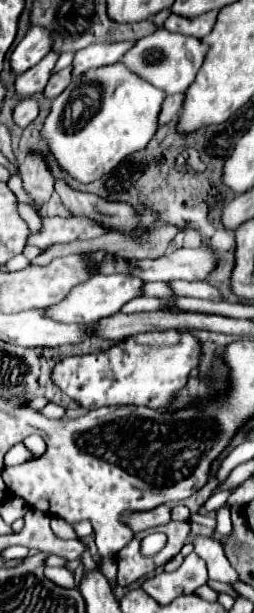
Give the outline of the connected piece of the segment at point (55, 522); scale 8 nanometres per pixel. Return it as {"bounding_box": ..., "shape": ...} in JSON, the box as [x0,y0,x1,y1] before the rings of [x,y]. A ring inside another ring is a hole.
{"bounding_box":[52,517,76,539],"shape":[[[52,517],[52,533],[60,539],[76,539],[74,529],[60,517]]]}

